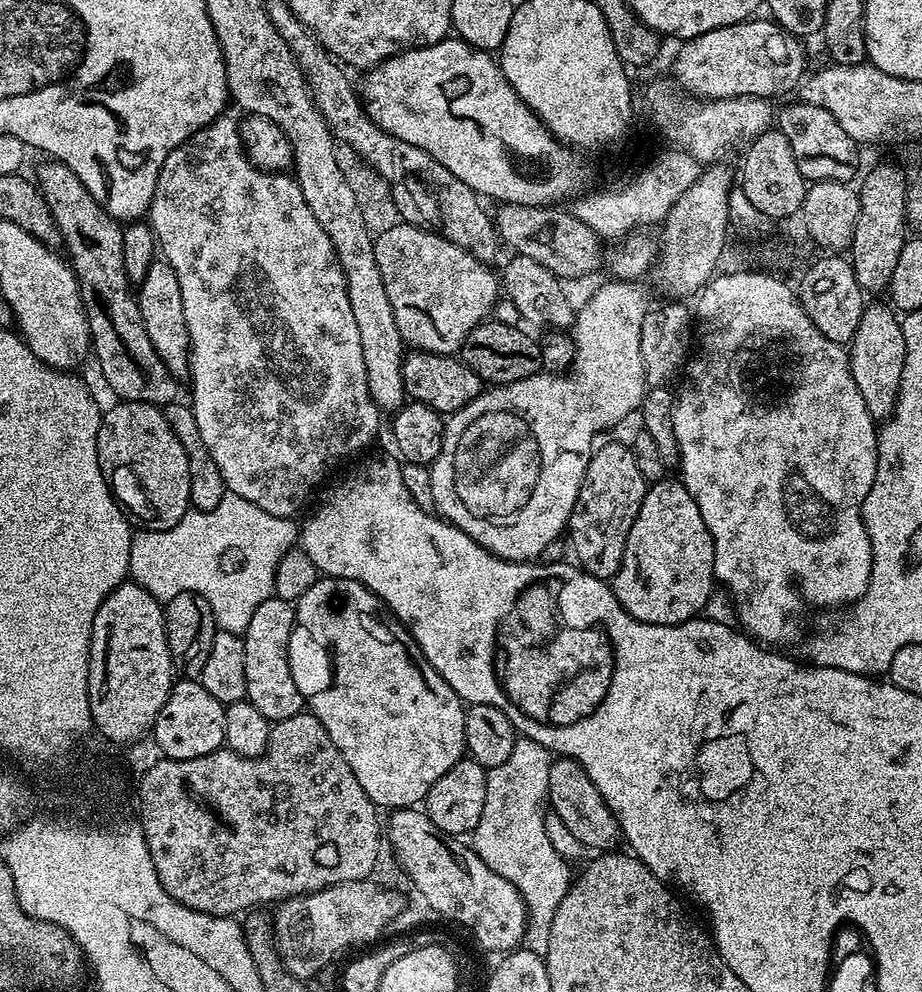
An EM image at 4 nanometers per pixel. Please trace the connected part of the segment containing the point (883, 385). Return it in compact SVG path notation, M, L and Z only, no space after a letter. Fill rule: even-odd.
M869 303L865 307L857 332L847 349L850 370L858 386L858 394L862 394L872 419L877 422L889 419L896 409L902 366L906 362L906 338L902 334L901 317L887 303L885 304Z

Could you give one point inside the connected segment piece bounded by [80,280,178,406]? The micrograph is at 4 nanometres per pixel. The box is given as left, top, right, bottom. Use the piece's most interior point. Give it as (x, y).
(127, 378)

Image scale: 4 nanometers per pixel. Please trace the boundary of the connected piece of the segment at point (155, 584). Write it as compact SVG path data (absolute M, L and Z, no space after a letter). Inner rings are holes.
M192 510L165 531L137 531L132 537L128 566L133 583L142 585L162 604L180 593L192 593Z

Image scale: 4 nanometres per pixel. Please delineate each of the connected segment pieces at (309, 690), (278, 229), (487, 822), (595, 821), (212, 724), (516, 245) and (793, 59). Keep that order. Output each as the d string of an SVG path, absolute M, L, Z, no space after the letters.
M339 576L318 578L314 582L314 586L310 586L310 590L306 590L306 594L302 594L302 598L295 601L294 607L296 625L292 628L288 657L290 658L290 670L294 674L294 686L298 686L298 690L304 696L307 711L316 716L318 722L322 722L322 726L330 734L334 746L338 746L338 750L342 754L342 758L346 758L350 770L354 770L354 778L358 778L358 786L362 786L362 790L366 790L368 797L376 803L377 809L395 810L419 805L428 795L430 786L434 786L434 782L438 782L438 778L442 778L442 774L446 774L446 770L450 770L450 766L457 764L465 755L464 714L466 708L460 696L454 694L454 690L442 678L442 674L438 674L438 670L434 670L434 666L430 666L430 662L422 654L422 650L414 642L414 638L409 634L407 628L399 620L389 619L380 599L368 588L363 588L357 580L342 580Z
M221 114L205 128L199 128L168 155L166 162L162 162L146 220L152 225L152 234L163 259L178 274L178 290L182 290L182 310L186 310L186 326L190 334L190 407L198 422L202 442L206 442L206 450L210 450L210 458L214 458L218 470L222 470L225 489L246 498L246 502L254 502L254 506L262 506L266 514L295 517L295 512L311 498L312 491L327 478L328 471L339 460L366 447L375 438L382 417L381 409L370 398L366 362L362 358L362 338L358 338L354 310L350 310L350 294L346 294L346 278L330 242L330 234L322 230L318 218L314 218L310 206L306 206L306 198L302 198L302 190L291 175L283 171L265 171L249 160L240 137L240 125L228 114Z
M511 761L502 762L502 766L487 769L486 806L482 806L482 818L478 826L470 833L470 847L494 870L506 878L520 892L528 914L528 926L522 941L523 947L534 954L547 957L550 942L550 926L558 910L558 902L566 898L568 885L574 879L569 861L554 850L544 829L546 815L544 804L540 800L533 802L532 807L524 806L516 800L512 792Z
M553 759L550 766L549 788L546 791L546 797L552 803L550 805L551 811L556 812L563 825L574 834L585 849L612 850L619 845L616 843L621 843L622 833L620 824L616 821L616 816L610 810L608 803L602 798L602 794L598 794L598 786L594 786L594 782L590 782L586 770L577 760Z
M177 679L162 710L158 710L156 725L150 733L151 739L156 739L157 746L164 751L161 753L169 760L202 758L202 754L210 754L225 747L224 709L225 705L220 704L214 694L206 691L199 680Z
M501 203L497 212L494 212L494 228L500 236L509 244L511 251L515 255L525 255L532 258L534 262L540 263L548 271L559 276L564 282L576 280L579 276L588 276L600 264L604 252L600 249L602 244L601 237L598 236L594 229L591 229L586 223L579 221L572 215L571 211L564 210L559 212L556 206L526 206L525 204L506 204Z
M749 18L741 24L731 24L710 30L701 36L681 43L680 53L676 56L675 83L687 95L702 100L725 100L731 96L758 96L773 98L784 96L787 92L795 93L798 85L805 79L804 48L799 39L784 28L781 28L772 18L756 20Z

